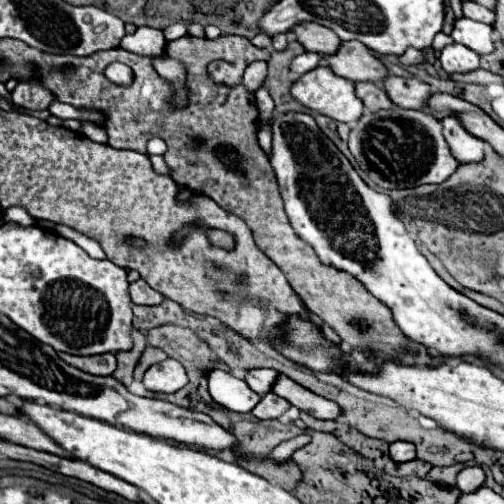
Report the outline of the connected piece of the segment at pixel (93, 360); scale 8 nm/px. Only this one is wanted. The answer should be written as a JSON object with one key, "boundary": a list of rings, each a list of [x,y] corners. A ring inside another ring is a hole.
{"boundary":[[[59,353],[59,357],[85,371],[85,373],[91,373],[91,375],[111,375],[117,367],[117,361],[115,361],[115,355],[111,353],[105,353],[105,355],[93,355],[93,357],[77,357],[77,355],[69,355],[69,353]]]}

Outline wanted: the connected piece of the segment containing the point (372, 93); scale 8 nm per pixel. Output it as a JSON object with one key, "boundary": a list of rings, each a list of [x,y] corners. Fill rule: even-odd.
{"boundary":[[[359,81],[359,83],[355,83],[355,95],[363,101],[363,105],[369,111],[381,111],[381,109],[391,109],[393,107],[391,99],[381,89],[381,85]]]}

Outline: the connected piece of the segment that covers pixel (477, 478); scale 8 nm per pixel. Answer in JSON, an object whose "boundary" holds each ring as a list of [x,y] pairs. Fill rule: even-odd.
{"boundary":[[[465,467],[459,475],[457,475],[457,489],[461,489],[463,493],[473,493],[477,491],[477,487],[481,487],[485,481],[485,473],[481,467]]]}

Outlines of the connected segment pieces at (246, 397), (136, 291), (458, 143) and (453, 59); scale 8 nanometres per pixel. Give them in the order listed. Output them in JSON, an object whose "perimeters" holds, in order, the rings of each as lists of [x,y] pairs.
{"perimeters":[[[[223,369],[209,373],[209,393],[219,405],[237,413],[247,413],[261,401],[255,391],[249,391],[249,385],[245,381],[233,377]]],[[[143,279],[135,281],[129,285],[129,293],[131,293],[131,301],[137,305],[159,305],[163,301],[163,295],[157,293],[155,289],[151,289]]],[[[447,117],[443,121],[443,137],[451,147],[453,157],[465,165],[465,163],[479,163],[483,159],[483,147],[485,143],[473,135],[469,135],[457,119]]],[[[453,43],[447,45],[441,55],[439,55],[441,67],[445,69],[445,73],[453,75],[453,73],[469,73],[473,69],[479,69],[479,55],[475,51],[471,51],[465,45]]]]}

